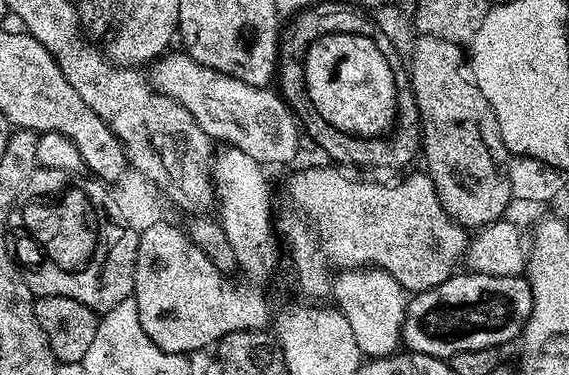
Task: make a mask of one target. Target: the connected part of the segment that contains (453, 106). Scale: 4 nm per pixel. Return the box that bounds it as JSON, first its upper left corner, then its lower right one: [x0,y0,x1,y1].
[408,34,512,229]

